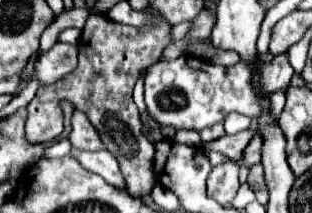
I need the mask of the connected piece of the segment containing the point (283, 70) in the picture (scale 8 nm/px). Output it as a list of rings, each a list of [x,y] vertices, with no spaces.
[[[287,52],[275,56],[270,63],[259,60],[257,66],[260,70],[260,82],[264,88],[264,95],[267,97],[270,97],[271,92],[289,85],[291,76],[295,74],[289,64]]]

